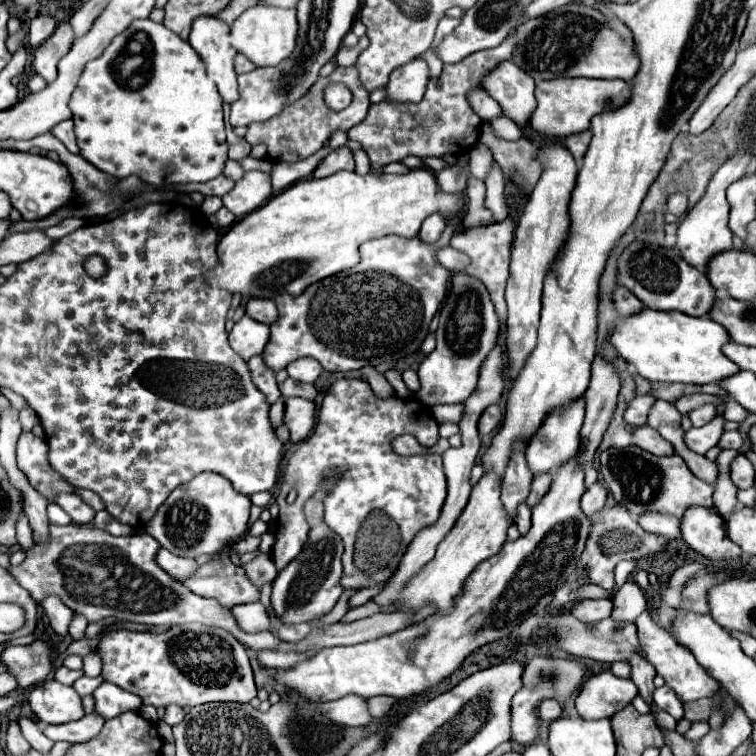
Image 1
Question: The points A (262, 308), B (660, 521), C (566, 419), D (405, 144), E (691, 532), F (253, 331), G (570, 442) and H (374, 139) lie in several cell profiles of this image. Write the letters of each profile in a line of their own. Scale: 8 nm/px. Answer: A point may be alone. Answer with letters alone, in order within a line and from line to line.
A
B
C G
D H
E
F

